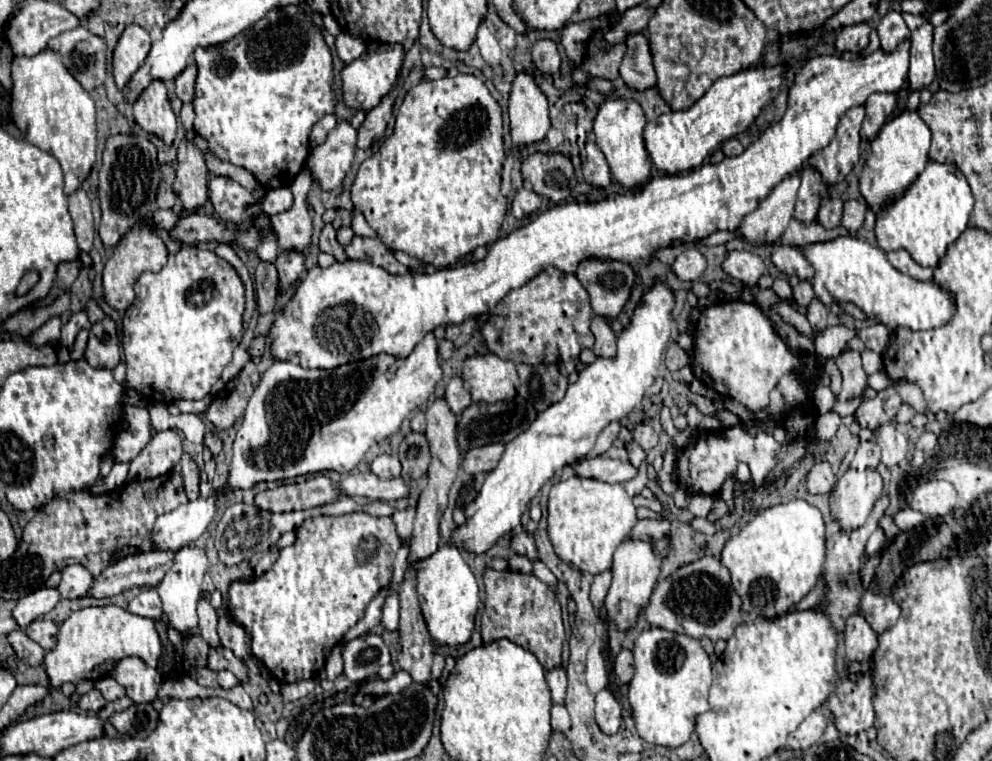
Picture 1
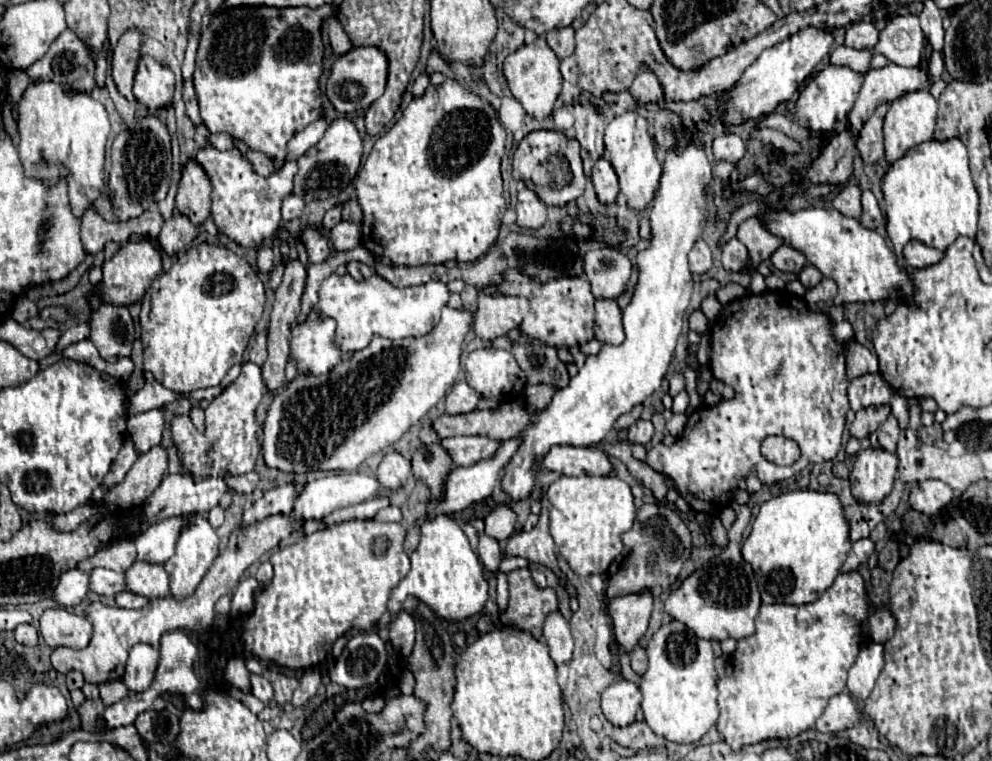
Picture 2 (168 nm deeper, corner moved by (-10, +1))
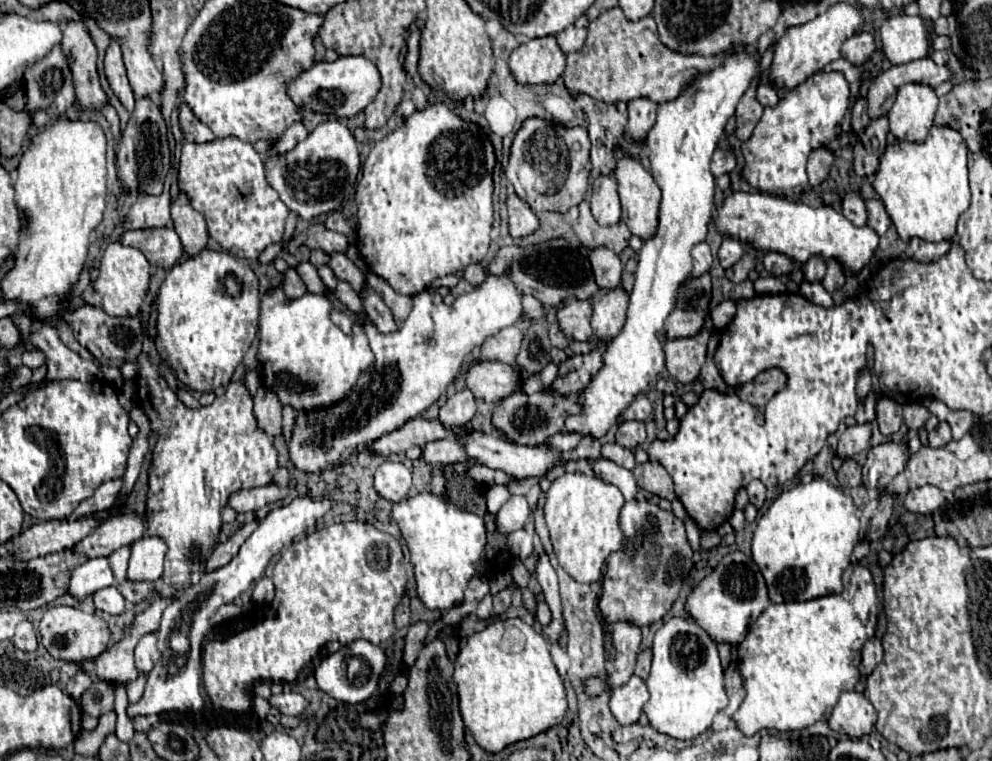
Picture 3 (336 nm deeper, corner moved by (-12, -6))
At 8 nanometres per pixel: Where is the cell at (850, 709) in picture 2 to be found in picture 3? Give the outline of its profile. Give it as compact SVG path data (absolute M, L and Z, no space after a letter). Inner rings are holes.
M846 691L840 695L828 723L834 731L860 739L872 731L876 723L876 709L862 693Z

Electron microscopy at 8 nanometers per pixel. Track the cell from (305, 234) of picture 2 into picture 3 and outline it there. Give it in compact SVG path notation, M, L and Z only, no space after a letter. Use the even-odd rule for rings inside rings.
M334 253L328 265L332 267L332 271L334 271L334 275L336 275L338 279L348 281L358 295L362 293L364 283L366 283L366 281L364 281L364 273L362 273L344 253Z

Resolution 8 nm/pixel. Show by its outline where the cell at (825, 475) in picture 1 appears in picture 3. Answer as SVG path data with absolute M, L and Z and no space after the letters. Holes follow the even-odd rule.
M846 459L838 471L838 483L844 489L858 487L862 483L862 467L854 459Z

